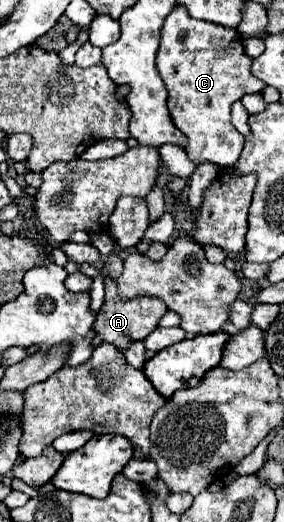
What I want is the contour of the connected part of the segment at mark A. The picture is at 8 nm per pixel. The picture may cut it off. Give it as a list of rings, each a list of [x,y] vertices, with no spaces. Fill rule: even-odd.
[[[107,276],[105,278],[105,302],[101,310],[95,314],[93,332],[101,342],[113,344],[115,348],[123,352],[125,348],[129,348],[131,342],[145,340],[145,336],[151,334],[159,326],[159,320],[165,312],[167,312],[167,306],[159,298],[151,298],[151,296],[135,296],[129,300],[121,298],[117,292],[117,282],[111,276]]]

